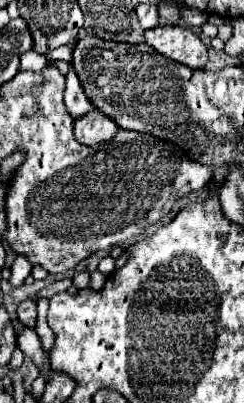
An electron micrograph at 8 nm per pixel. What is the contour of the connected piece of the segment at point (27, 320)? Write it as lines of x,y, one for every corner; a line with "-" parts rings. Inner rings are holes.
35,300
21,302
19,308
17,308
17,314
19,314
19,320
21,320
23,326
35,328
35,322
37,322
37,302

